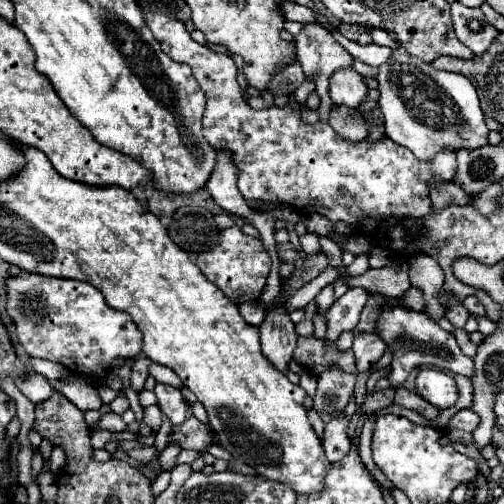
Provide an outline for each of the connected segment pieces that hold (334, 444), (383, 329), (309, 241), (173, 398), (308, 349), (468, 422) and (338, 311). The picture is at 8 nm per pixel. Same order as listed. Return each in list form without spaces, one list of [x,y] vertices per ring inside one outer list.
[[[330,415],[328,421],[326,421],[326,427],[324,427],[324,451],[326,451],[326,457],[336,463],[340,459],[344,459],[348,453],[350,453],[350,437],[346,433],[348,429],[348,419],[344,415]]]
[[[384,305],[380,307],[380,315],[376,319],[376,333],[392,351],[392,375],[390,375],[392,385],[400,385],[408,377],[412,367],[446,369],[450,373],[458,373],[466,377],[472,377],[474,373],[472,359],[460,351],[454,335],[444,331],[426,313],[410,311],[402,305]]]
[[[304,233],[300,235],[300,245],[304,249],[306,255],[314,253],[314,251],[320,251],[320,245],[318,245],[318,237],[314,233]]]
[[[156,383],[154,393],[158,397],[158,407],[160,411],[170,419],[172,425],[180,425],[186,415],[188,415],[188,405],[184,401],[184,397],[180,395],[180,391],[176,387],[170,387],[162,383]]]
[[[314,335],[298,339],[298,345],[294,349],[294,361],[314,377],[320,377],[326,369],[332,367],[338,367],[344,373],[356,373],[352,349],[340,351],[336,343],[328,343],[326,339],[318,339]]]
[[[470,409],[458,411],[448,421],[448,429],[462,429],[468,433],[472,433],[476,429],[476,425],[478,425],[478,415],[474,415],[474,411],[470,411]]]
[[[354,287],[354,289],[348,289],[348,293],[342,295],[326,311],[326,319],[328,319],[326,337],[330,341],[336,341],[336,337],[342,331],[352,331],[358,325],[360,313],[366,305],[366,299],[368,299],[368,291],[364,287]]]

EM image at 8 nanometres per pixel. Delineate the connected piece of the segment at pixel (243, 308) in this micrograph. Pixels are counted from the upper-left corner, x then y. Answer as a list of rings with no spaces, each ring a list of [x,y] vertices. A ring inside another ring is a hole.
[[[254,301],[242,303],[242,305],[238,305],[238,309],[240,309],[240,315],[252,325],[258,325],[262,321],[262,317],[264,317],[264,309]]]

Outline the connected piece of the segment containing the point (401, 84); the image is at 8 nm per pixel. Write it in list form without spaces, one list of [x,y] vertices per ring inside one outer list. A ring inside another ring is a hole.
[[[398,47],[390,61],[380,67],[378,83],[378,105],[384,115],[386,135],[390,133],[392,141],[410,149],[418,159],[432,161],[436,153],[444,149],[478,149],[488,143],[488,127],[484,123],[478,93],[468,77],[436,71]]]

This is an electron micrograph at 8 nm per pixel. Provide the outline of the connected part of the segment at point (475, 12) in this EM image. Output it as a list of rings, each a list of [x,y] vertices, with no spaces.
[[[454,1],[450,15],[458,41],[472,49],[476,55],[482,55],[498,35],[498,31],[486,21],[484,13],[478,7],[466,7]]]

